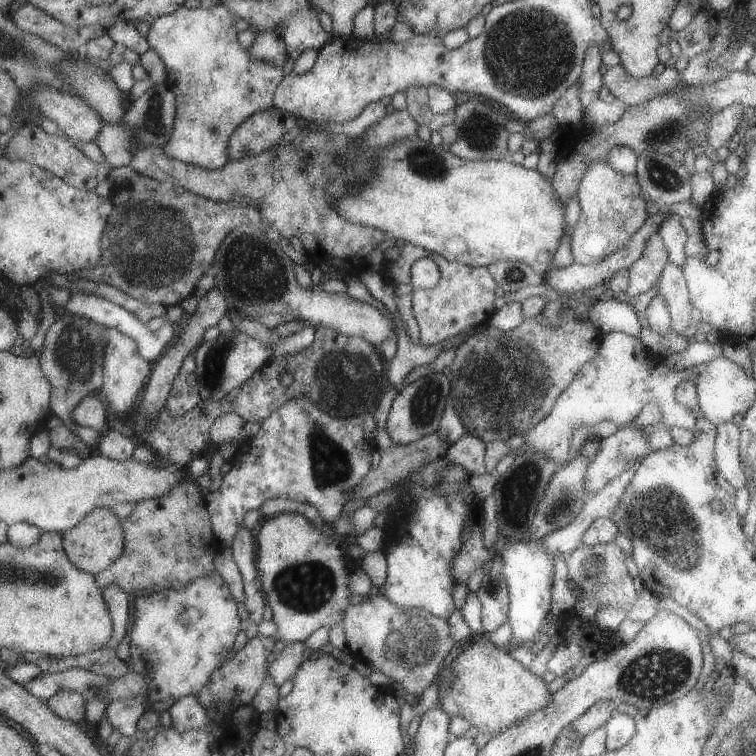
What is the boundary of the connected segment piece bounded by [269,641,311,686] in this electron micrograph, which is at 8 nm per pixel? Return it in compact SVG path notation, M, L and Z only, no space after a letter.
M304 641L287 642L279 658L269 668L271 681L281 686L290 679L294 680L297 672L304 666L310 652Z

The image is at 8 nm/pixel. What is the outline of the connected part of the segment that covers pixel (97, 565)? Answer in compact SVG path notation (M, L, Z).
M109 507L91 512L77 527L65 532L65 549L73 563L83 571L100 574L125 555L127 534L121 517Z

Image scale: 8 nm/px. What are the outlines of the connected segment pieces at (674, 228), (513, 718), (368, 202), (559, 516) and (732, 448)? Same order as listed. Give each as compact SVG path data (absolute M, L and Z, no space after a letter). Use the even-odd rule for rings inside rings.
M670 215L661 222L657 233L662 237L664 246L669 254L669 261L680 267L685 263L687 256L684 252L685 242L688 240L686 230L680 223L680 215Z
M485 637L471 639L450 668L455 672L455 679L450 688L440 690L439 706L452 718L464 717L471 726L490 737L546 708L553 699L546 687L550 678L535 675L514 659L509 650L497 647Z
M420 137L406 139L388 147L381 152L379 168L375 176L368 182L364 190L360 190L356 196L346 196L336 202L336 208L346 216L348 220L364 226L374 226L380 228L388 234L394 234L400 238L399 243L410 243L427 251L441 254L451 261L458 261L472 265L474 267L486 267L499 260L522 261L536 270L543 277L553 266L553 256L555 250L560 246L562 237L565 235L565 204L558 198L556 191L552 188L551 178L540 174L536 169L527 169L523 165L517 165L507 161L508 154L496 160L466 160L462 156L457 157L454 153L434 146L430 141L424 142Z
M594 437L588 439L585 445L575 454L564 466L559 467L558 470L552 475L548 481L546 490L542 495L542 500L538 503L534 518L531 520L529 534L534 541L541 541L545 536L550 533L561 529L563 526L570 524L586 501L584 477L588 465L596 456L600 443L603 439L595 439Z
M728 421L717 426L715 438L715 461L719 478L736 490L746 486L748 478L740 467L739 459L739 425Z

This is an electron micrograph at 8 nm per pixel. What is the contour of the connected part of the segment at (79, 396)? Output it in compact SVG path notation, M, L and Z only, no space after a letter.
M66 314L48 330L41 363L53 384L52 414L66 426L75 423L74 411L87 396L99 394L105 386L105 330L108 327L79 315Z

